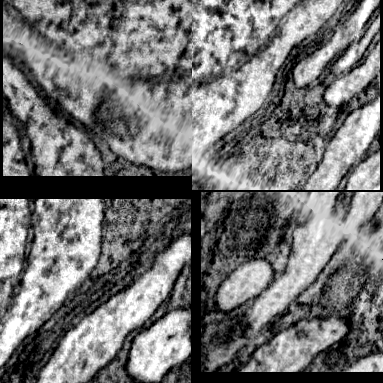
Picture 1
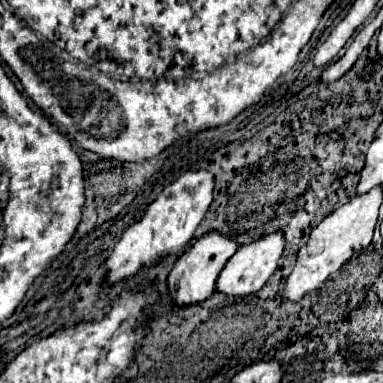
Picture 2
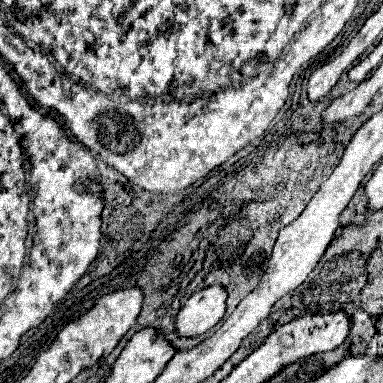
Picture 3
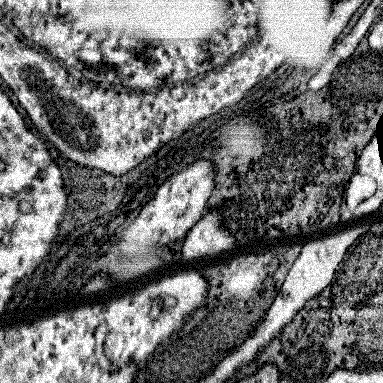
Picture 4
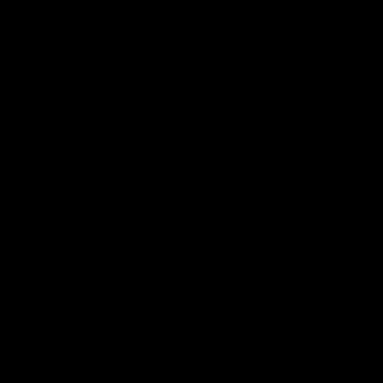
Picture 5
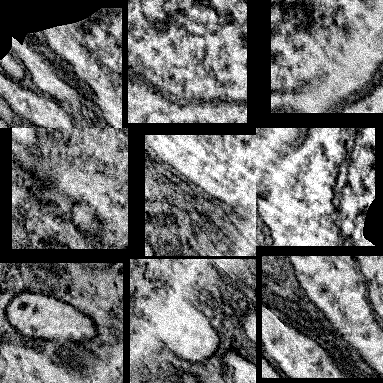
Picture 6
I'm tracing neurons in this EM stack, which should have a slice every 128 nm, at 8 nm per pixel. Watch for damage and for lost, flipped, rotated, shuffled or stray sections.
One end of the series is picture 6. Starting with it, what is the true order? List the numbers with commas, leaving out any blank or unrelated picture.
6, 3, 1, 2, 4

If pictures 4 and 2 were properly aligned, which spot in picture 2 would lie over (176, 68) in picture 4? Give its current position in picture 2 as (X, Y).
(187, 50)

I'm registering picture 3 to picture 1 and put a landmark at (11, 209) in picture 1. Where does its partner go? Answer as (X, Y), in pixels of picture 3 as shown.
(4, 198)

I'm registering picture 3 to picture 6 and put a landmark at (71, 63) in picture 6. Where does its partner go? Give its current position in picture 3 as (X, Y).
(316, 53)

